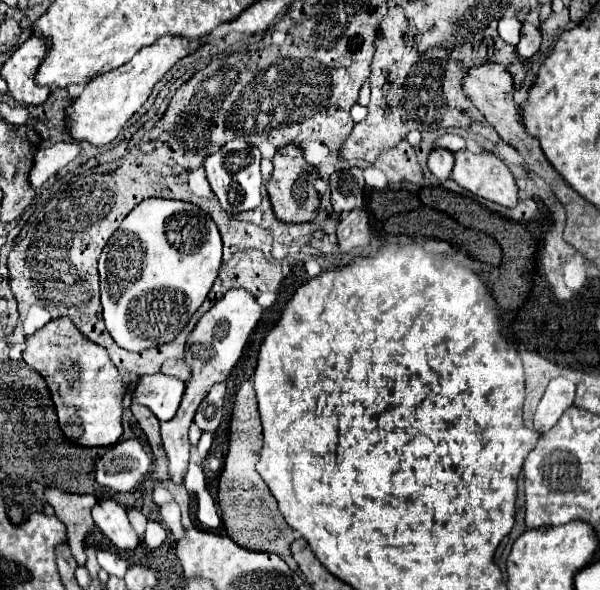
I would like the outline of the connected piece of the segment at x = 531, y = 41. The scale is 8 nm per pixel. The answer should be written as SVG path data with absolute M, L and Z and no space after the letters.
M524 22L522 30L520 30L520 42L516 46L518 54L522 58L532 58L538 52L540 44L542 44L542 32L540 32L540 28Z

